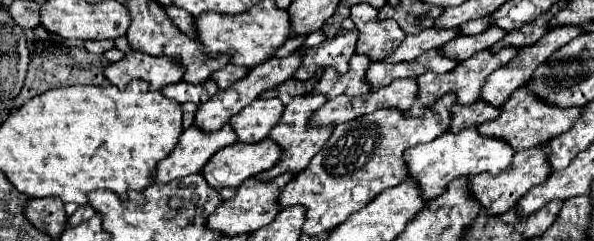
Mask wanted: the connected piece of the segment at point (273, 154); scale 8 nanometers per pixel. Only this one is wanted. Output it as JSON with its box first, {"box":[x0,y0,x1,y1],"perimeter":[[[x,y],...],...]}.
{"box":[201,139,281,189],"perimeter":[[[273,139],[235,143],[217,151],[201,173],[215,189],[239,187],[245,179],[277,165],[277,159],[281,159],[281,147],[277,147]]]}

